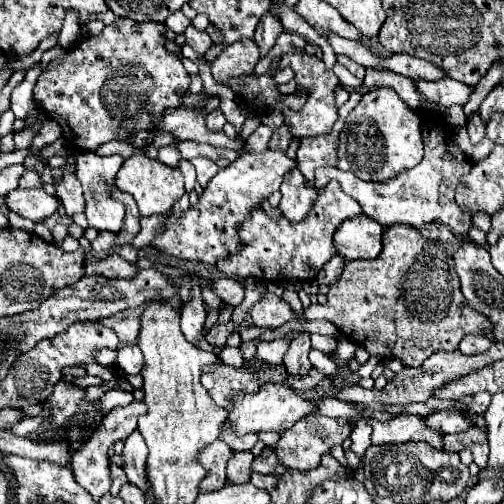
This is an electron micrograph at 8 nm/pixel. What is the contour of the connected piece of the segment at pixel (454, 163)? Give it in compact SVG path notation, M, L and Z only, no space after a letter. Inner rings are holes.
M424 117L422 137L424 137L424 159L416 167L404 169L400 175L388 181L382 181L382 183L362 181L352 171L342 171L338 167L320 167L320 171L316 171L316 189L324 189L328 181L336 179L342 185L344 193L352 195L352 199L360 203L362 213L382 223L384 227L392 223L406 223L412 227L420 227L430 221L440 221L448 225L456 235L466 235L468 229L472 227L470 223L472 215L456 207L454 191L460 183L460 177L470 171L472 161L452 141L452 133L448 127L436 127L428 123L426 117Z

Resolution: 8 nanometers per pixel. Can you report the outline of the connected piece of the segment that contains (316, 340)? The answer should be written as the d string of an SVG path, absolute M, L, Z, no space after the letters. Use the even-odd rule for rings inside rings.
M308 333L310 341L312 341L312 347L324 351L326 355L330 355L334 349L336 349L336 339L334 337L322 337L322 335L314 335L314 333Z

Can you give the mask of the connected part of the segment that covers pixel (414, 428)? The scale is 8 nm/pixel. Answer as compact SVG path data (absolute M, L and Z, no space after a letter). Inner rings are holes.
M400 415L390 421L376 421L372 423L372 443L406 443L406 441L426 441L432 443L432 447L442 447L442 431L430 429L426 425L424 415Z

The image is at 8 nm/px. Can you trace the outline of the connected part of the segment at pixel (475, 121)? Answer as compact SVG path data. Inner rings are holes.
M474 113L474 117L466 123L466 129L468 129L468 135L470 135L472 145L478 145L478 143L484 139L484 135L486 135L486 125L482 123L482 119L478 119L476 113Z

